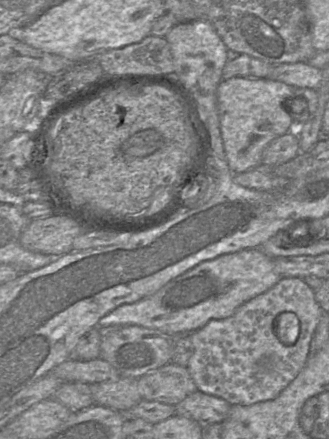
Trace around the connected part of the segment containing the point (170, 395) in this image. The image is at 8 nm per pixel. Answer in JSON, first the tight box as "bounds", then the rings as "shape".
{"bounds":[137,362,198,405],"shape":[[[172,362],[137,378],[142,399],[176,405],[198,390],[187,367]]]}

